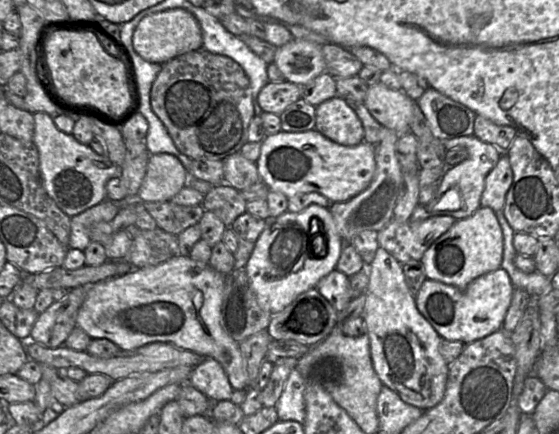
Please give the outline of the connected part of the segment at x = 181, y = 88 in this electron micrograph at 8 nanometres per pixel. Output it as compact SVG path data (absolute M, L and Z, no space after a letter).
M200 48L162 65L150 91L151 108L164 124L176 148L192 160L223 160L248 143L248 128L255 116L249 78L233 59Z

